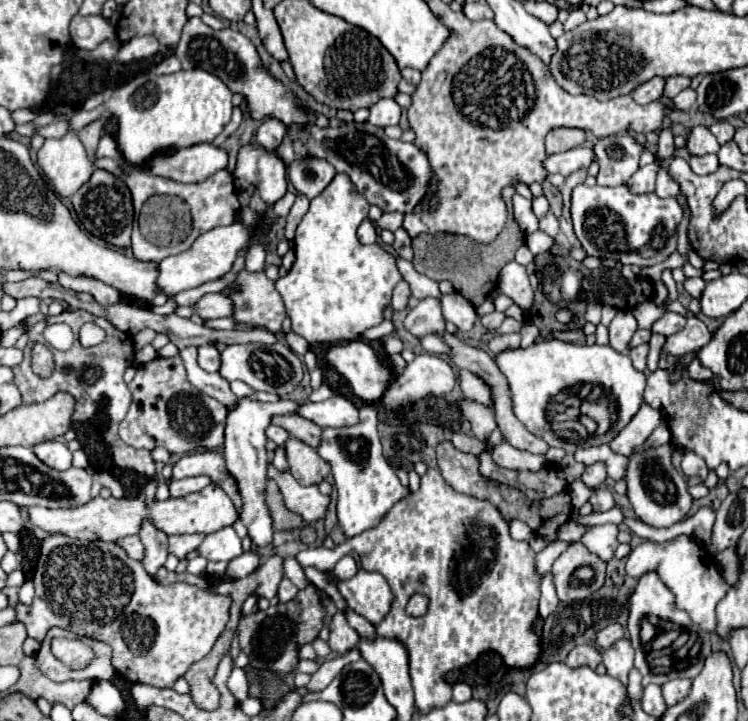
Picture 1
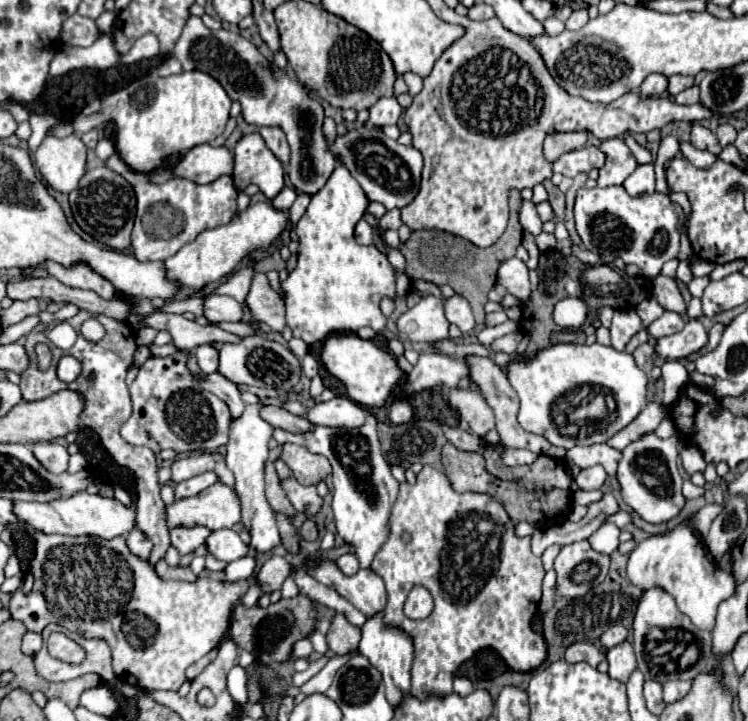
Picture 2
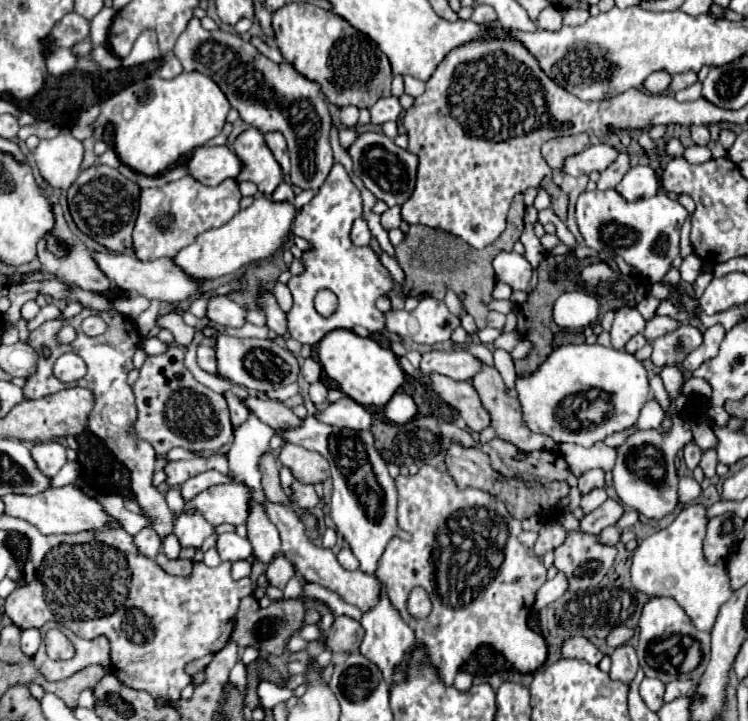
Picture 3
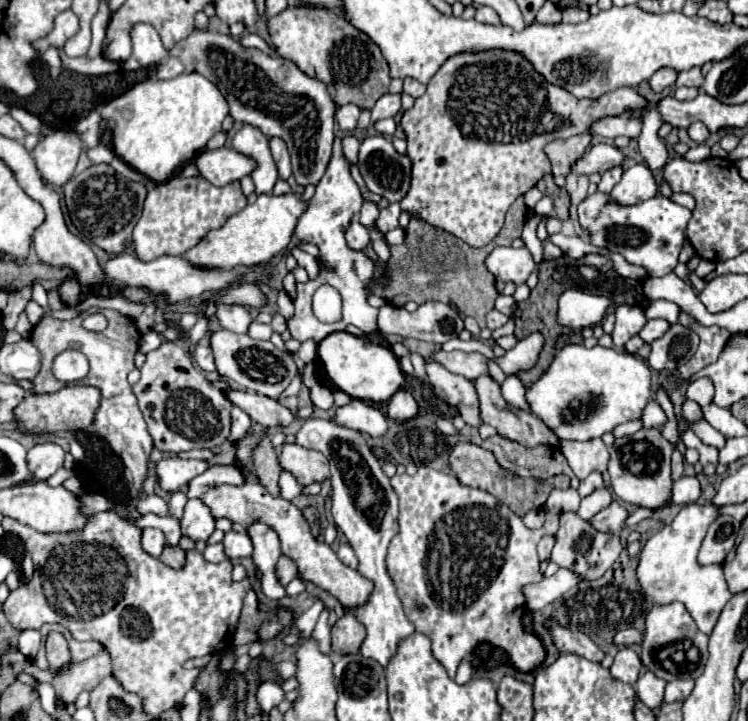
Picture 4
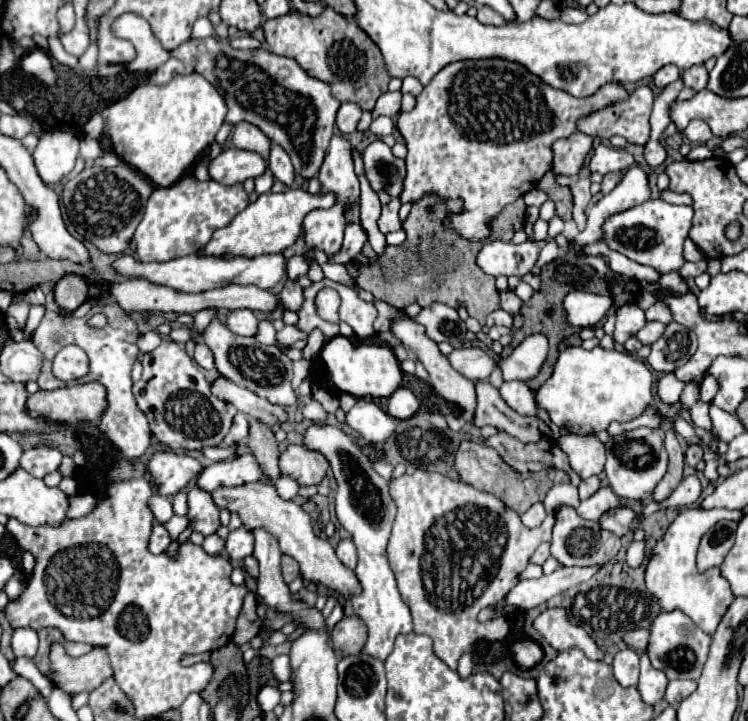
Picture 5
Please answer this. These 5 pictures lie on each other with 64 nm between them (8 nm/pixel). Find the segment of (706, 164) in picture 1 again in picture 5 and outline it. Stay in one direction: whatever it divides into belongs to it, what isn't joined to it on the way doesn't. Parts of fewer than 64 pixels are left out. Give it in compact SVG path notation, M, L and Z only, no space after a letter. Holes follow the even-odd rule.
M698 144L698 146L692 146L690 154L686 158L690 160L706 160L706 158L713 157L712 150L706 146L706 144Z

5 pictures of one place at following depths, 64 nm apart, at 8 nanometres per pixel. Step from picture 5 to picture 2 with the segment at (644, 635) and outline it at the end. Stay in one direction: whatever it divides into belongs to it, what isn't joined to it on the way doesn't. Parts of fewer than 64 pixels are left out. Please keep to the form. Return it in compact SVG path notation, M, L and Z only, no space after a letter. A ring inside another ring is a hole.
M612 624L612 626L600 636L600 644L602 644L604 648L612 648L612 646L624 642L626 636L628 636L628 630L626 630L622 624Z

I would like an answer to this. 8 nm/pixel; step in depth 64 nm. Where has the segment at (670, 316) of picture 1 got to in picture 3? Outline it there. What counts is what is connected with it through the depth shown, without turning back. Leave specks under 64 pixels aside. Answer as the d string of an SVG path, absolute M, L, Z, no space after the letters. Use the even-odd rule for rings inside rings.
M654 316L652 320L646 322L644 336L646 336L646 340L656 340L656 338L660 338L664 334L674 332L678 326L680 326L680 322L670 318L670 316Z

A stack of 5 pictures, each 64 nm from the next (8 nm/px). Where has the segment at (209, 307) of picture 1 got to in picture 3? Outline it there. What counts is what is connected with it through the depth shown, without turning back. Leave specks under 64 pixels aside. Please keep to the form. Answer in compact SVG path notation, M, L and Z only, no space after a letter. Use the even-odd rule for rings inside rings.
M214 296L208 302L206 316L220 326L242 326L246 320L246 312L228 296Z

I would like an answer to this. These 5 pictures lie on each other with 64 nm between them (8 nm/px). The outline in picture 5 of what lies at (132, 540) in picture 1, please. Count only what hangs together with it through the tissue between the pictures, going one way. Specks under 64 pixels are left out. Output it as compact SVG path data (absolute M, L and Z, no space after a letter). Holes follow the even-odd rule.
M156 522L156 524L152 526L152 534L150 534L150 540L148 540L148 550L150 550L152 554L162 554L162 552L168 548L170 542L172 542L172 540L170 540L166 528L164 528L160 522Z

